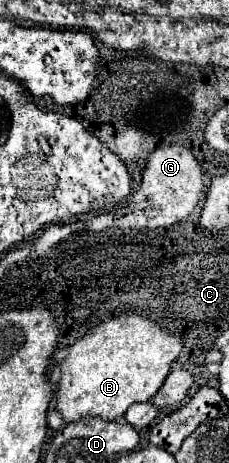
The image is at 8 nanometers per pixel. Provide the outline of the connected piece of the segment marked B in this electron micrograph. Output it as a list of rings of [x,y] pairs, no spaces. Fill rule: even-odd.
[[[138,314],[110,318],[88,330],[70,346],[68,356],[60,366],[62,374],[56,408],[66,422],[76,422],[86,416],[118,420],[128,406],[148,402],[160,390],[180,350],[182,340],[150,318]]]

